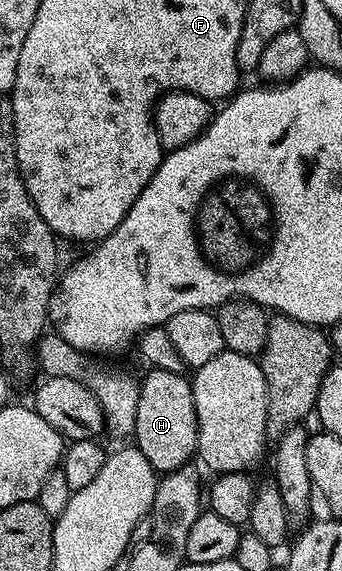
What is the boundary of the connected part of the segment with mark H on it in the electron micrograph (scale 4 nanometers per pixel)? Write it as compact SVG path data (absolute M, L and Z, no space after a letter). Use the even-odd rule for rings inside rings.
M155 369L147 373L149 375L138 383L140 396L134 445L158 473L189 466L191 459L188 458L197 454L198 441L198 417L194 409L192 384L181 373L166 373Z

